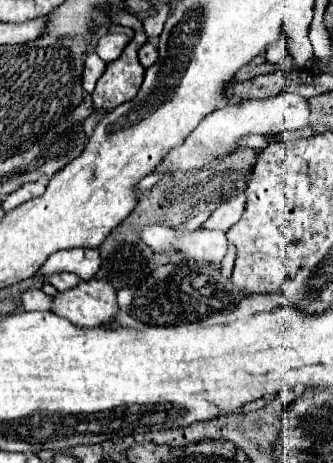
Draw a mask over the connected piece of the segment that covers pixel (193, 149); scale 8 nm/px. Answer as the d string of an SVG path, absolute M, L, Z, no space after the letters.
M281 91L275 97L261 99L261 101L245 101L243 105L227 105L225 109L213 111L209 117L205 117L199 127L185 139L185 143L177 149L173 149L165 161L157 167L157 171L163 173L173 173L173 171L193 171L201 169L203 165L211 163L215 157L223 157L231 153L231 147L235 147L237 139L249 133L259 133L259 135L277 135L283 131L297 131L305 125L309 125L309 115L311 115L311 105L309 99Z

